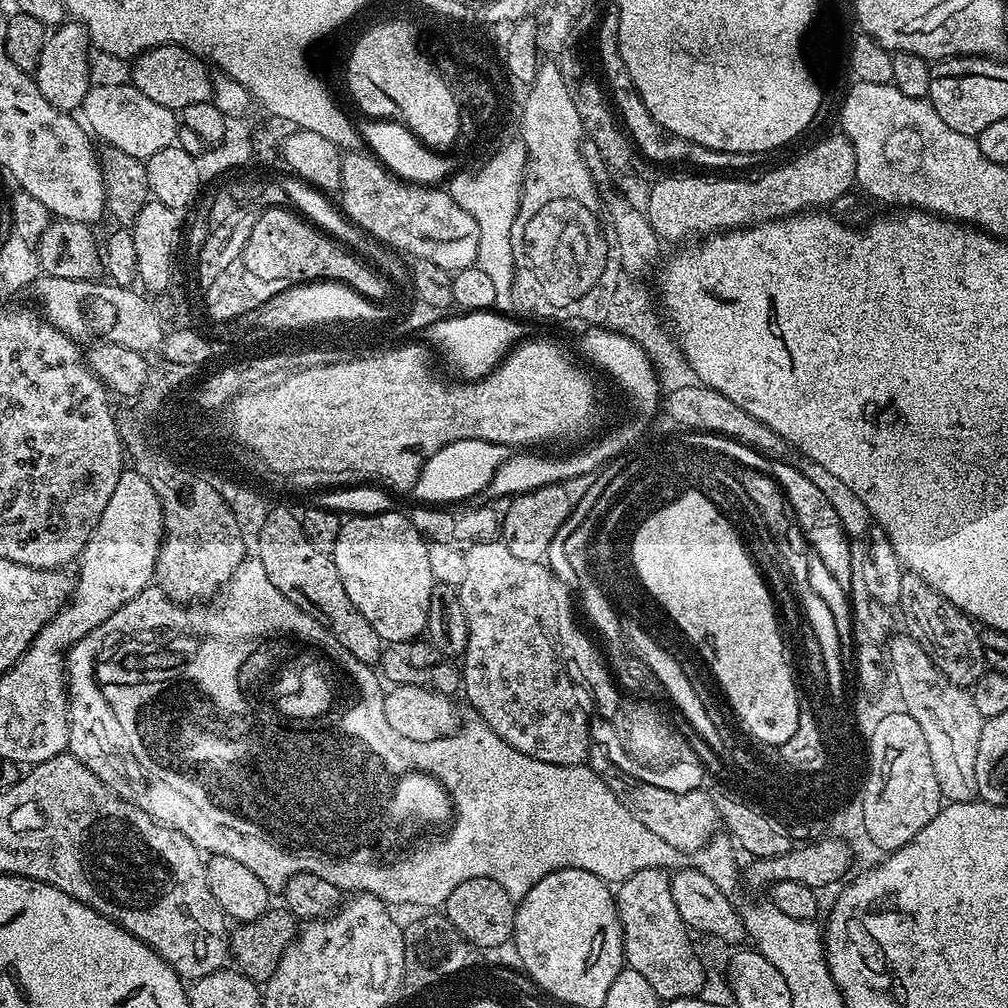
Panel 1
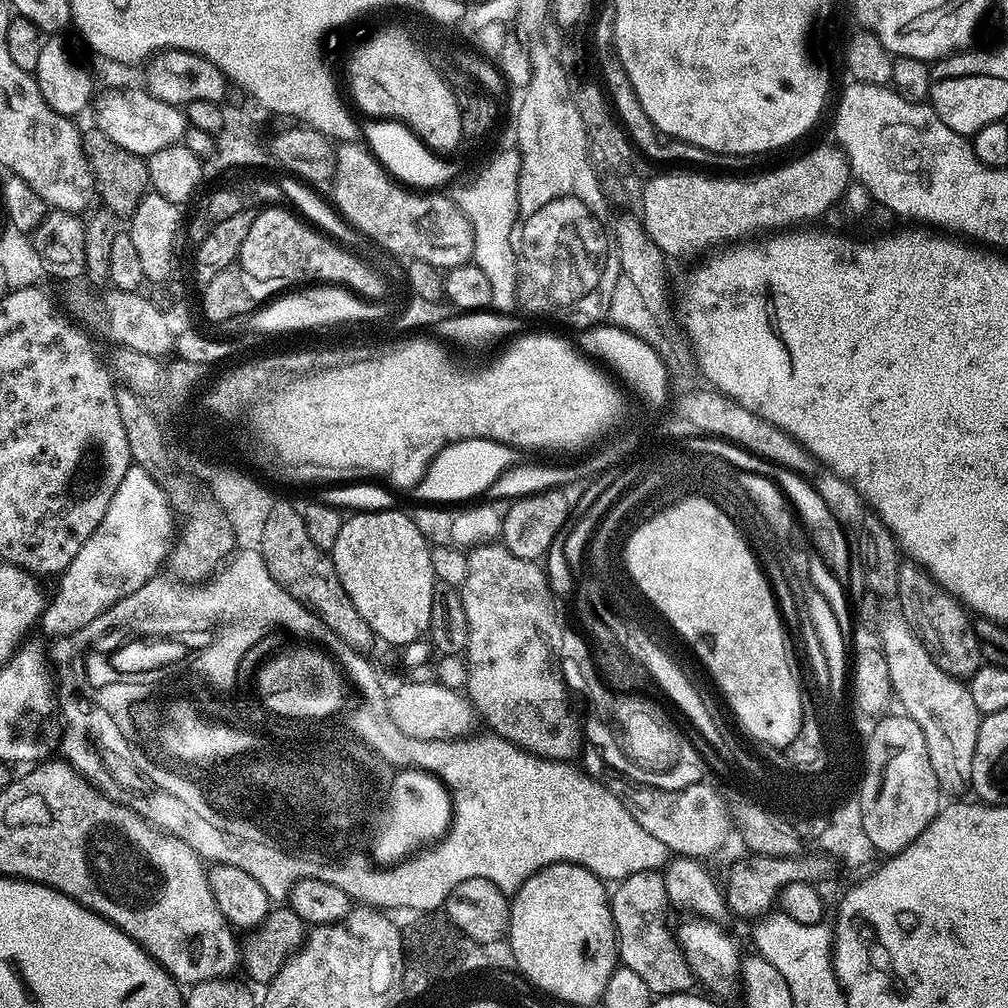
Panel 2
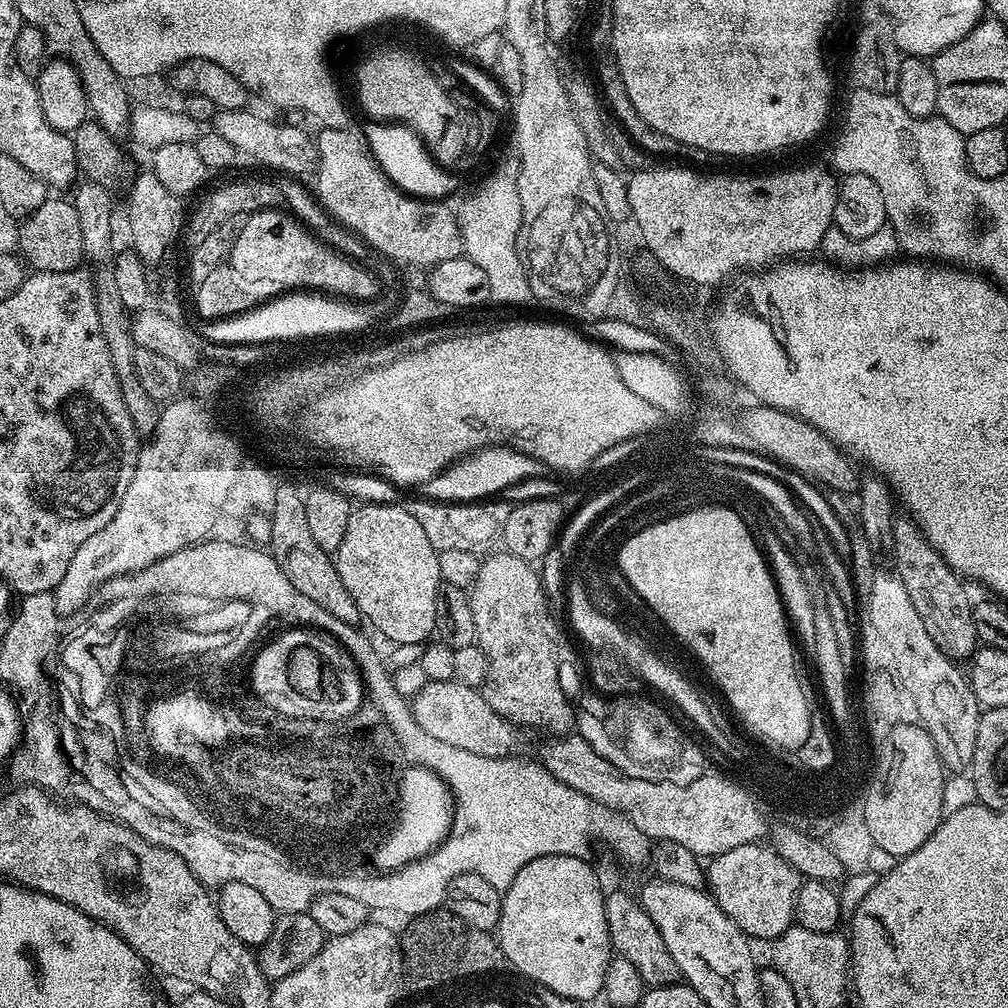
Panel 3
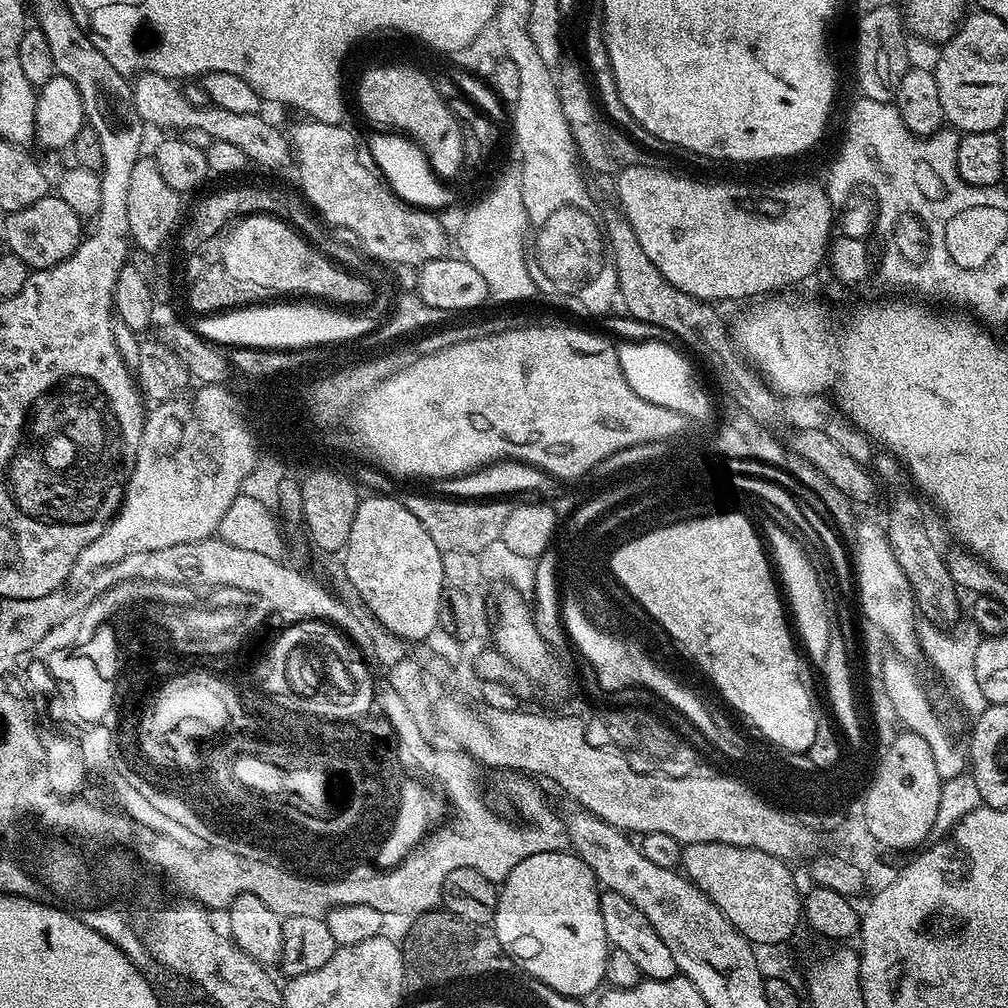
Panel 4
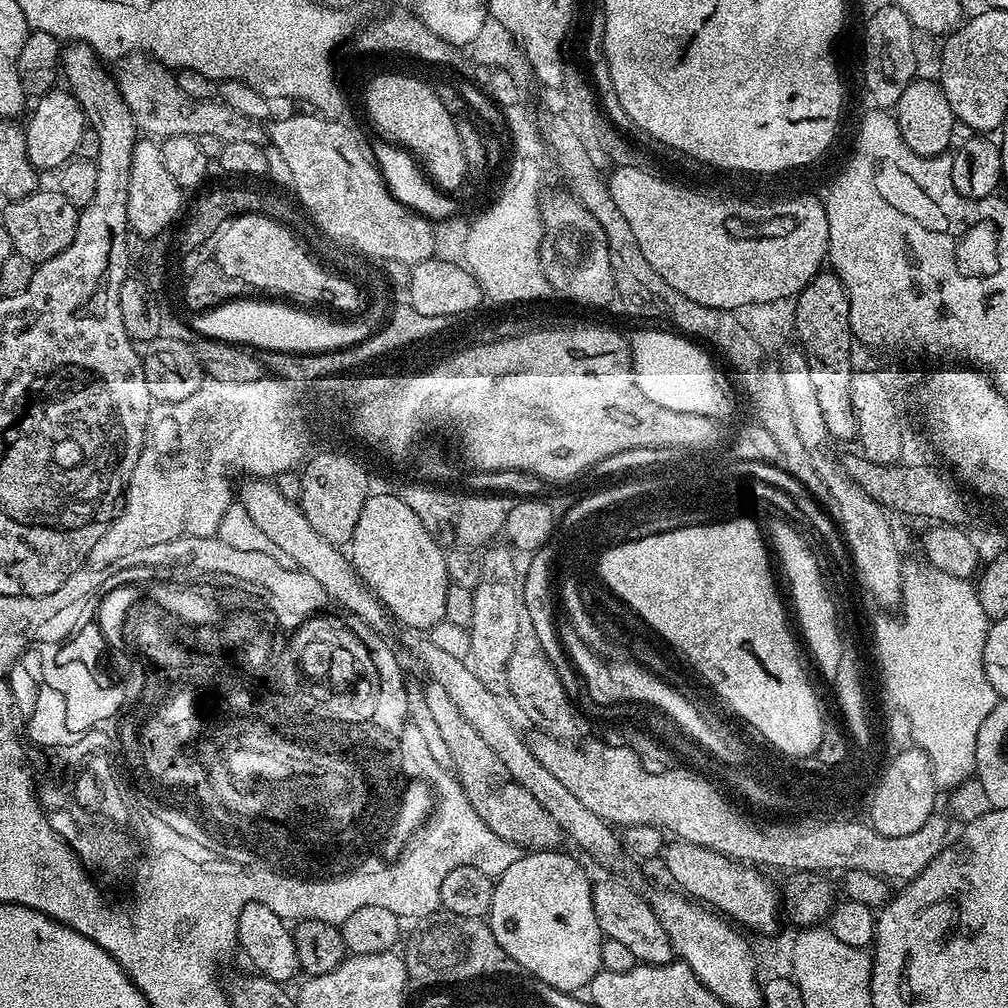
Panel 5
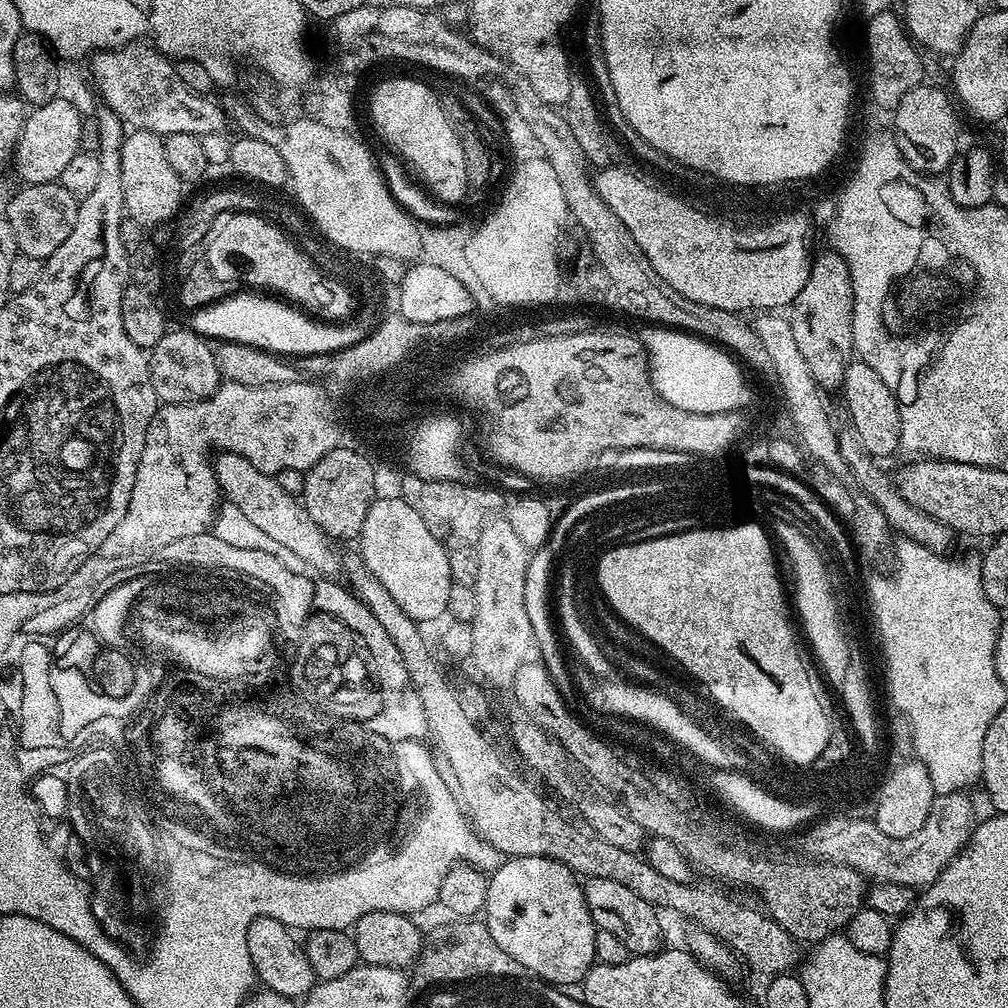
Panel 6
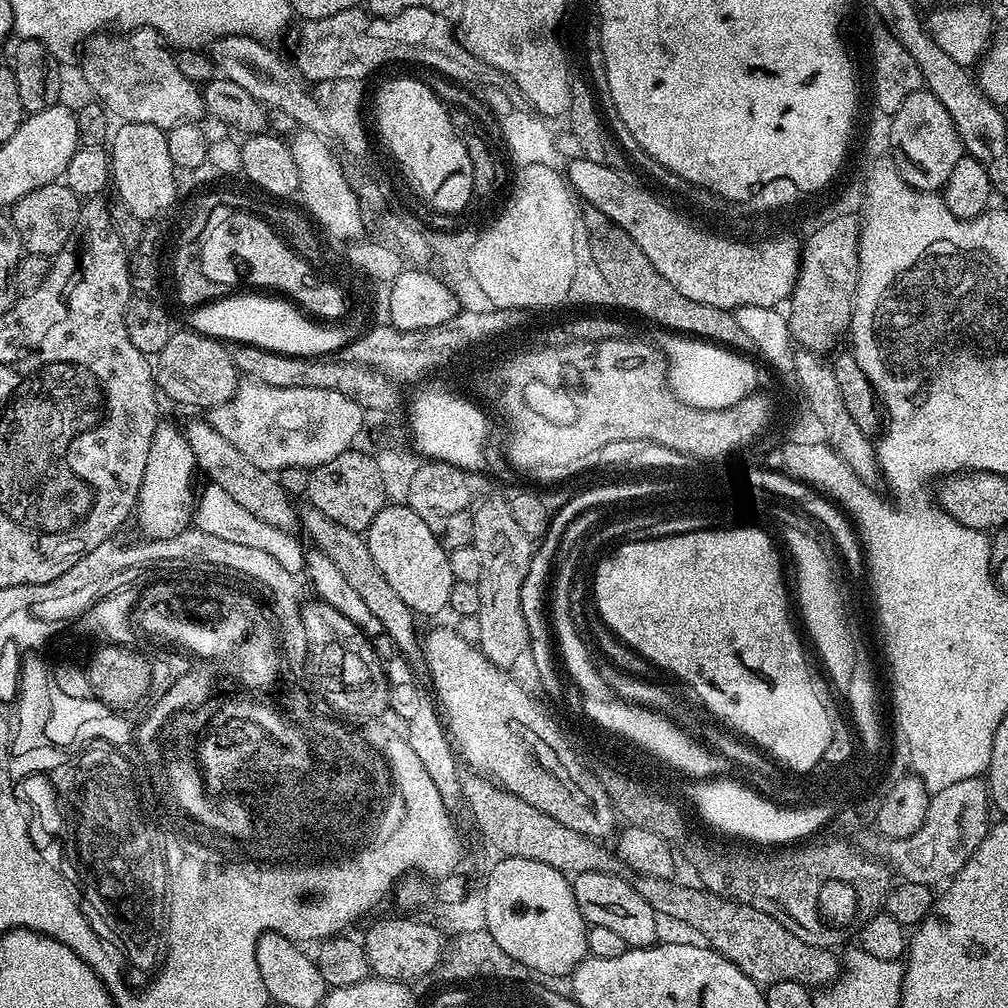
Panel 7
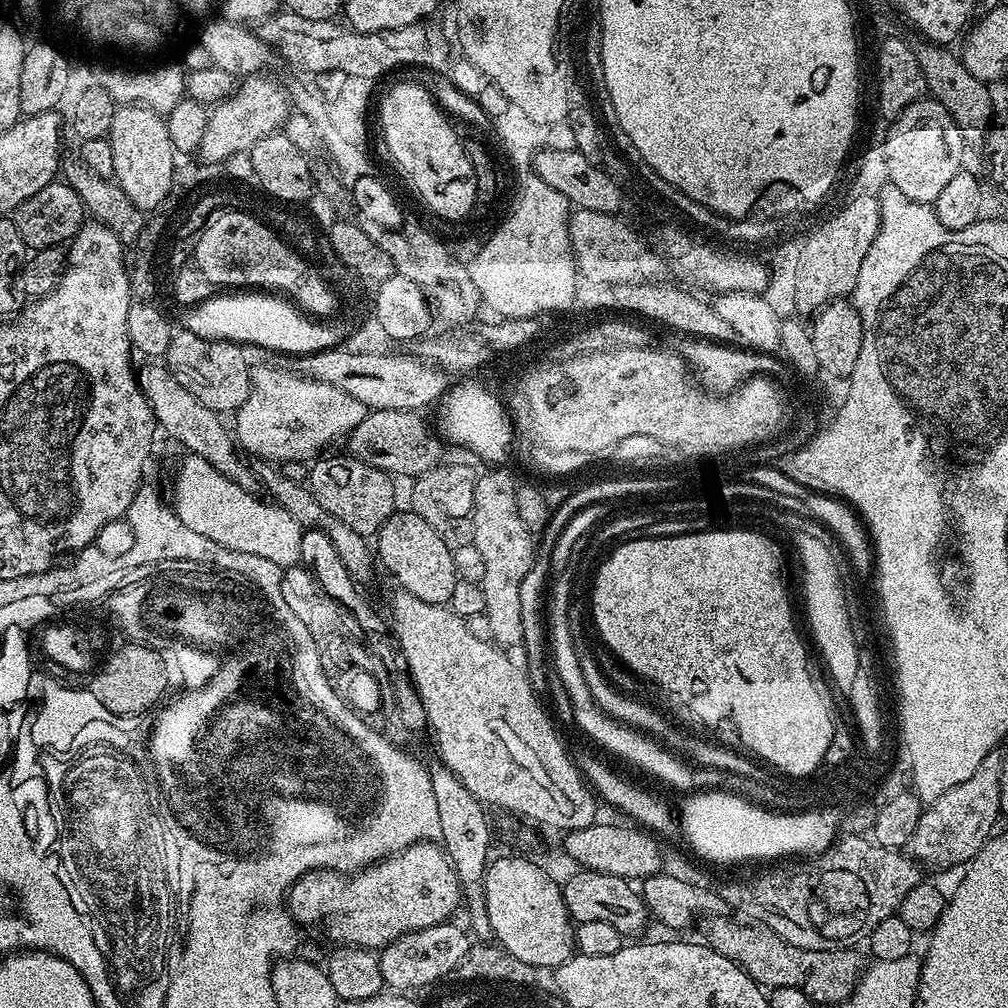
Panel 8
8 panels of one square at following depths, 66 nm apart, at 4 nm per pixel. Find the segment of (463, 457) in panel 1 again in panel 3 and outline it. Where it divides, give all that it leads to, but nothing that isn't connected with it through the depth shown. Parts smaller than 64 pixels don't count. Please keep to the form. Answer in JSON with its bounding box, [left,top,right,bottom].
[422,445,551,503]

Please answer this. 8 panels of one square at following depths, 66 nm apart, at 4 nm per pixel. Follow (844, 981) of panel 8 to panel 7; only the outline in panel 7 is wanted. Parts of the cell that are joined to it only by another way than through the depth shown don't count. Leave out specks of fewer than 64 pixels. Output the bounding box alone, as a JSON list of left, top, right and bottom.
[634,876,841,990]

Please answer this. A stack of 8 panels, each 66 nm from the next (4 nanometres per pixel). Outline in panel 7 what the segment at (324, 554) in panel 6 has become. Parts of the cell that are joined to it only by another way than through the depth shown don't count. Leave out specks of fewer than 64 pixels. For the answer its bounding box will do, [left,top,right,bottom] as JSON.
[184,418,297,531]

